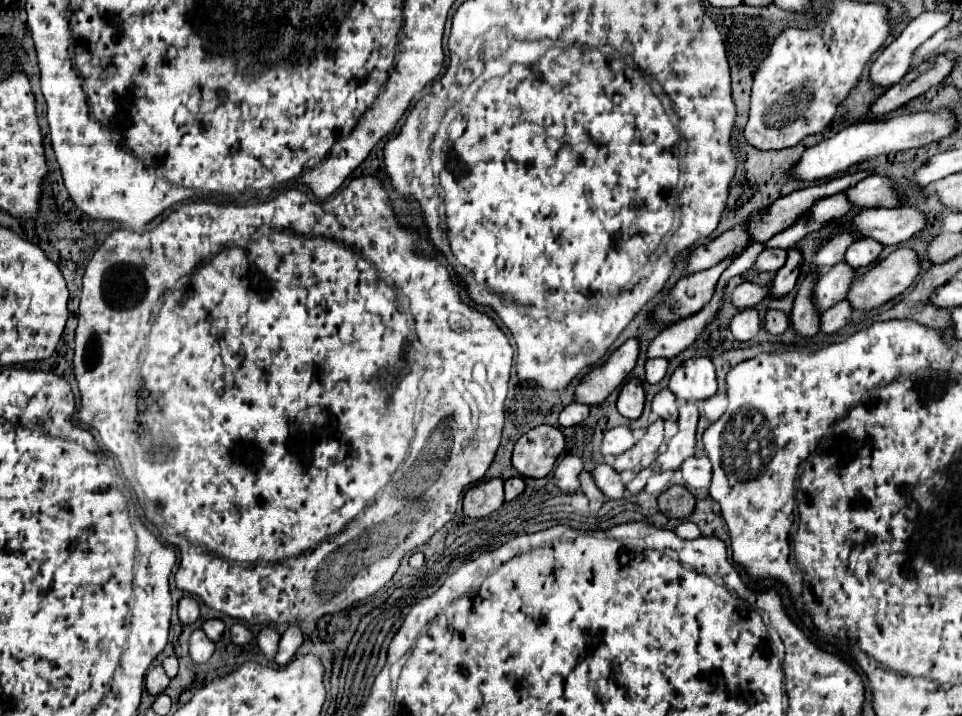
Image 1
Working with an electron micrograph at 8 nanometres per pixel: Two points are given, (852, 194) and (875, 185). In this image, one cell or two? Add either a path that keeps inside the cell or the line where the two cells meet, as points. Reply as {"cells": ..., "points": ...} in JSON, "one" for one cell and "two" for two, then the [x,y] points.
{"cells":"one","points":[[864,194]]}

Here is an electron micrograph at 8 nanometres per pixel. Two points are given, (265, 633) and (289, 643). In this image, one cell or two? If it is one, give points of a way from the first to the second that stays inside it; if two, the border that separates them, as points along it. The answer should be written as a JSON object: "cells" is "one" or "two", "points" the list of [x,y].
{"cells":"two","points":[[272,663],[277,654],[277,649],[281,638],[281,632]]}

